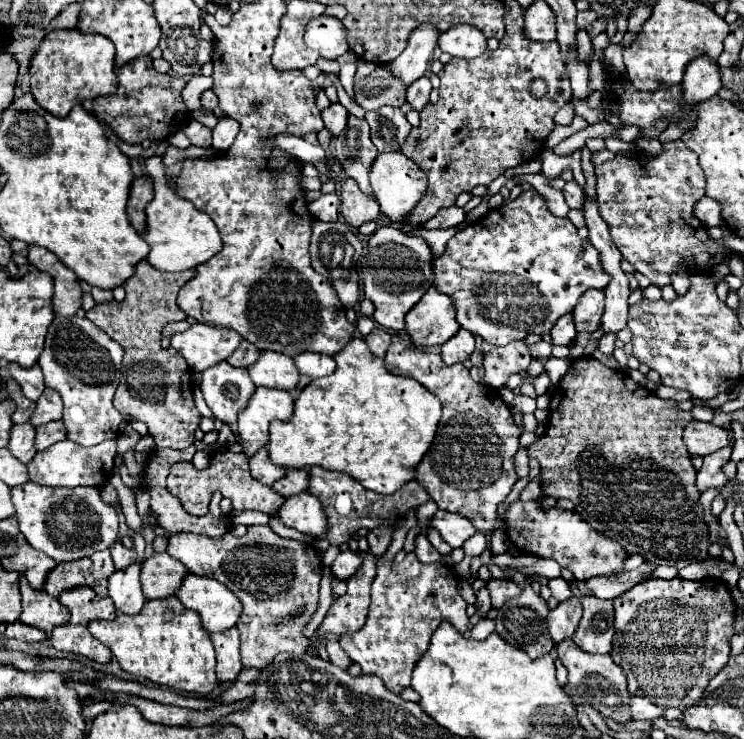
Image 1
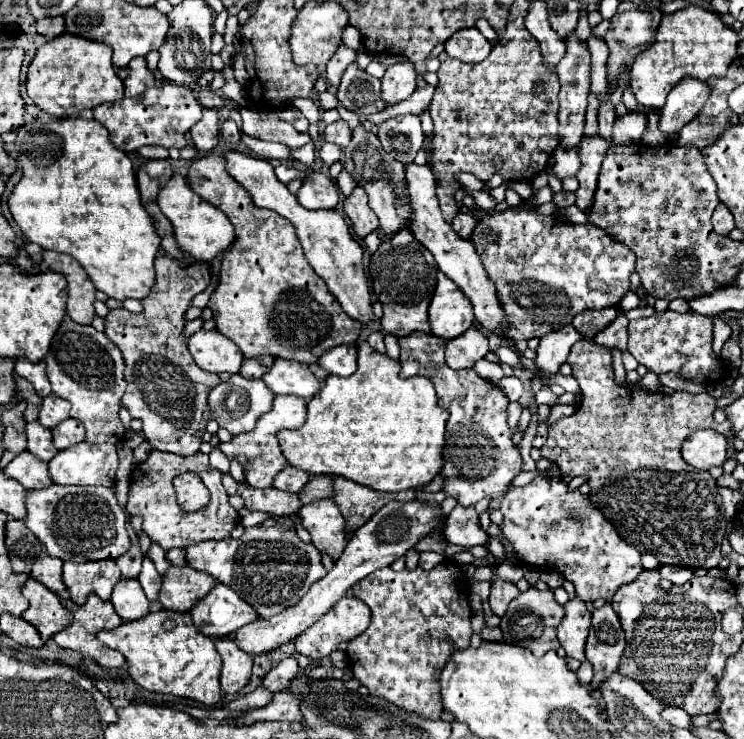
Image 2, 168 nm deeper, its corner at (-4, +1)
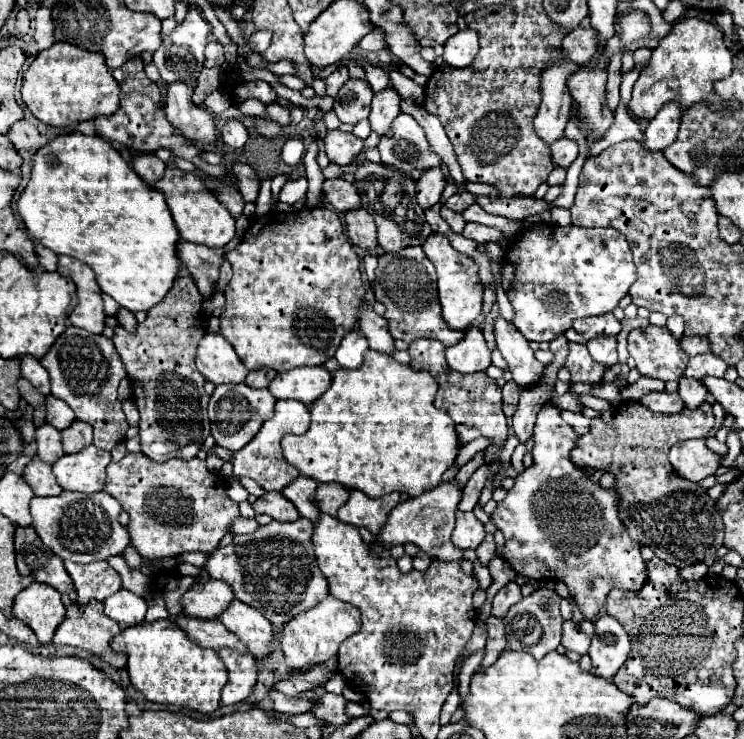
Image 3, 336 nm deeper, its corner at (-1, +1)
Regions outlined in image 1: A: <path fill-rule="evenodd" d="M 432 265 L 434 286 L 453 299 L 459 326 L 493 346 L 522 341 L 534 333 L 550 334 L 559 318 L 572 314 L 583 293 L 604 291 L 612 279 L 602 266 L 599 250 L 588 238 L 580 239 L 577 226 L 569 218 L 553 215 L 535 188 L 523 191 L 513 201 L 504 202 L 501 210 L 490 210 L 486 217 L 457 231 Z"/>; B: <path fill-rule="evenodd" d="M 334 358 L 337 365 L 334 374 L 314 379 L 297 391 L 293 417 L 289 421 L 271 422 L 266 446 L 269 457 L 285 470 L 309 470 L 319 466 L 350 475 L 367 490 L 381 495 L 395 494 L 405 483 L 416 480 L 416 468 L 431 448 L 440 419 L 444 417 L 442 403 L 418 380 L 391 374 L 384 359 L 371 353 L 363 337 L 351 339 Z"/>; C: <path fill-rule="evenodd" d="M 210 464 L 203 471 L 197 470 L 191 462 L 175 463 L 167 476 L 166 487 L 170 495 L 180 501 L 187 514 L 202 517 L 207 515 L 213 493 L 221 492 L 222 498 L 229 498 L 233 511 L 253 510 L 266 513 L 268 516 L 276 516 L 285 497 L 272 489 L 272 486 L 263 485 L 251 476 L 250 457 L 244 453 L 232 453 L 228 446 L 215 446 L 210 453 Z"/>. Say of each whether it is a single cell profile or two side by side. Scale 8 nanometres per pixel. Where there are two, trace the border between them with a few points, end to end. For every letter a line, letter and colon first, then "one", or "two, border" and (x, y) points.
A: one
B: one
C: one

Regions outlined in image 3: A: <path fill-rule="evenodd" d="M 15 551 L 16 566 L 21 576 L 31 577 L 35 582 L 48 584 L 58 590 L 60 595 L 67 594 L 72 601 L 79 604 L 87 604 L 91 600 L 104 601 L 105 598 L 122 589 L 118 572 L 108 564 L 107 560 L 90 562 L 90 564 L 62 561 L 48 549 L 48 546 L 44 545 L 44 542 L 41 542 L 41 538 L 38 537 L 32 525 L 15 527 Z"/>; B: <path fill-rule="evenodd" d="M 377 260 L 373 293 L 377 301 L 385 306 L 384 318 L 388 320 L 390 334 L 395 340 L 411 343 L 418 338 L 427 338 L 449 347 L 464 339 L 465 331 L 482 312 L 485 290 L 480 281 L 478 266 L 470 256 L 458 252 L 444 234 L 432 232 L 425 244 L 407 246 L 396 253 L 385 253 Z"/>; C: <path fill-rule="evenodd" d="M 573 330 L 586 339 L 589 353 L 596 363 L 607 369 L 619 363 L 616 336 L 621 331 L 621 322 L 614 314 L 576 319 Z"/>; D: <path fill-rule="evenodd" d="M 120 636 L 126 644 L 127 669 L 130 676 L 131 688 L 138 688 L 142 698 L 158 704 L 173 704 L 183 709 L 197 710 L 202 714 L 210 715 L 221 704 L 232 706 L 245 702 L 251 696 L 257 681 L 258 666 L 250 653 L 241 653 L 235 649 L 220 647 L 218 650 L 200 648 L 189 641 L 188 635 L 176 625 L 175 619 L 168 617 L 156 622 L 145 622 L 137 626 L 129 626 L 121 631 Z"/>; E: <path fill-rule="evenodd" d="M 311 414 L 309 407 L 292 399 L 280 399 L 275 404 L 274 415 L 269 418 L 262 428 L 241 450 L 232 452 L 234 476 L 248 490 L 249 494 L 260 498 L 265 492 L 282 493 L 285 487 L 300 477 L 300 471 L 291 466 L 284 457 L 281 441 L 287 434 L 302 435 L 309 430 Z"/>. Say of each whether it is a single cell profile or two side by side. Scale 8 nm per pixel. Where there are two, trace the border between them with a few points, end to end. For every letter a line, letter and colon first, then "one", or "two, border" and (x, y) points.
A: two, border (63, 561), (63, 566), (74, 586), (76, 601)
B: two, border (421, 245), (423, 252), (435, 269), (437, 294), (443, 319), (454, 329), (465, 330)
C: two, border (615, 337), (613, 335), (599, 335), (587, 341)
D: two, border (217, 650), (217, 654), (228, 674), (225, 684), (220, 690), (221, 703)
E: two, border (237, 478), (240, 475), (250, 477), (265, 491)

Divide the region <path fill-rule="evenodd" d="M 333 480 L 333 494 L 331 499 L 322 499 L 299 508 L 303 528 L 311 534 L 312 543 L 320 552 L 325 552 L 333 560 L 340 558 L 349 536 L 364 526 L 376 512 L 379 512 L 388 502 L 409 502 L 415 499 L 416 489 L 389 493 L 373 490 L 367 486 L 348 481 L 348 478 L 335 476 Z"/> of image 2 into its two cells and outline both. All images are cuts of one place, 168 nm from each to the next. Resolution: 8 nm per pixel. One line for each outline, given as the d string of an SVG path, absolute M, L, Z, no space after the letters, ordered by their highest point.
M335 476L332 480L331 500L339 507L340 514L346 520L345 528L349 536L364 526L388 502L413 501L416 494L416 489L396 493L380 492L357 482L348 481L345 477Z
M322 499L299 508L303 528L311 534L312 543L320 552L325 552L333 560L340 558L347 541L343 515L331 499Z

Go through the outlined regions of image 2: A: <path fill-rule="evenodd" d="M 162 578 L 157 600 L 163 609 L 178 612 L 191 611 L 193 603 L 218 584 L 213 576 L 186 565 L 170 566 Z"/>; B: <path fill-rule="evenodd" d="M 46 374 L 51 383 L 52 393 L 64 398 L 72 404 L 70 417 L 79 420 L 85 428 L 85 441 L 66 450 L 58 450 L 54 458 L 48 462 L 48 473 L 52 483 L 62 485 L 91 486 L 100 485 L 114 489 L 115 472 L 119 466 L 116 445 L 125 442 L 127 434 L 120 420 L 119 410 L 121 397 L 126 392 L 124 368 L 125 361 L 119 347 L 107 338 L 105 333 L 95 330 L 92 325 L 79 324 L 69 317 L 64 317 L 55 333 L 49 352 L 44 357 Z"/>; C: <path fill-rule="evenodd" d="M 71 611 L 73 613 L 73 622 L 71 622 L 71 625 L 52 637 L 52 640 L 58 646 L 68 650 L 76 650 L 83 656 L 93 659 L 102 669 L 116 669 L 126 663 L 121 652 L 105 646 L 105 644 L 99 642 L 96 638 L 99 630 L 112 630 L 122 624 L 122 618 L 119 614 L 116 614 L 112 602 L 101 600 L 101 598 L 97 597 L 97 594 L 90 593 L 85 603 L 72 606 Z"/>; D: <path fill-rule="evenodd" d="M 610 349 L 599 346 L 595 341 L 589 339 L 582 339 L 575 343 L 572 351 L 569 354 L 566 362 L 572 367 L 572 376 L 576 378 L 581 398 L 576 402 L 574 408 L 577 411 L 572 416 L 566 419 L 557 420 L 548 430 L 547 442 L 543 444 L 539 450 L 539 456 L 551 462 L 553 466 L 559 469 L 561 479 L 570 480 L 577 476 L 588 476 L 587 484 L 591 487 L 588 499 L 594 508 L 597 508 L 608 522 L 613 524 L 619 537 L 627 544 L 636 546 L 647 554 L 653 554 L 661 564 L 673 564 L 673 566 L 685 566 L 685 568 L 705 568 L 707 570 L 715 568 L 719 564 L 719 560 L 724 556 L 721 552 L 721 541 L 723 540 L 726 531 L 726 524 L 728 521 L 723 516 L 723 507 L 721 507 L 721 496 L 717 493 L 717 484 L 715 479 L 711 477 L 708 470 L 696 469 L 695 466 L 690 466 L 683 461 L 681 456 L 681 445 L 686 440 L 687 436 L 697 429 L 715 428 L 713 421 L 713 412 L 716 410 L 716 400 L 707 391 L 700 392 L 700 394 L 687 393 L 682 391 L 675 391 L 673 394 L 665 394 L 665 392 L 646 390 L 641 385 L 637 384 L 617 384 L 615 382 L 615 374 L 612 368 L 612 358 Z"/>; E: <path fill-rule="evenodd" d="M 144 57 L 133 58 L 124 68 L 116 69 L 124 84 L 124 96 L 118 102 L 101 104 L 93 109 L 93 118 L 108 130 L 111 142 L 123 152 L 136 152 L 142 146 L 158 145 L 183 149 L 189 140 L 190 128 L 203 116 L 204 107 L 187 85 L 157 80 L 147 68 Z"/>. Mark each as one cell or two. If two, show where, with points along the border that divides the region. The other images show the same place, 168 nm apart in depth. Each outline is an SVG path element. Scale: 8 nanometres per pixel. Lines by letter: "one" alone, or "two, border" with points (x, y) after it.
A: one
B: two, border (84, 441), (95, 444), (110, 442), (115, 445)
C: one
D: one
E: one

